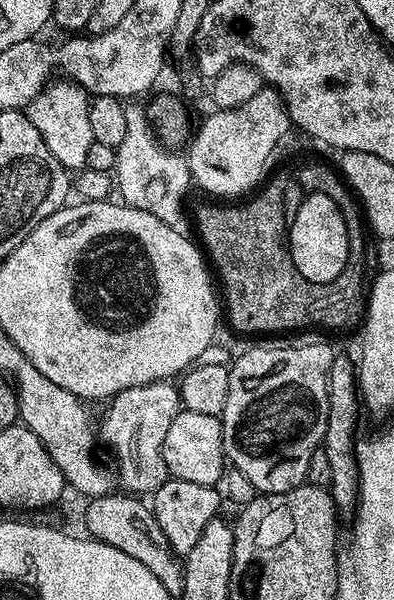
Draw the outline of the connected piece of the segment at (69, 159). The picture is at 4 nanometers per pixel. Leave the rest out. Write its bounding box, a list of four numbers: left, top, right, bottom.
[26,79,93,171]

